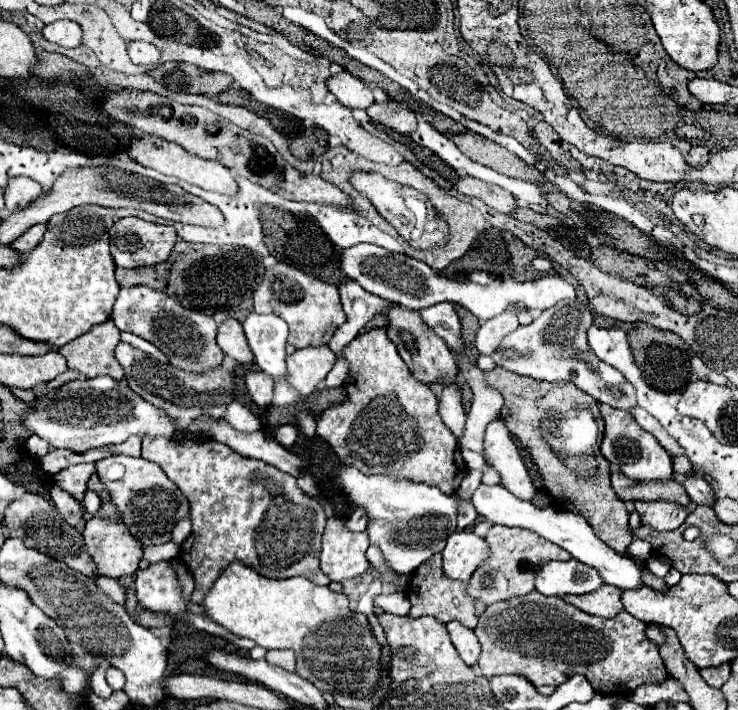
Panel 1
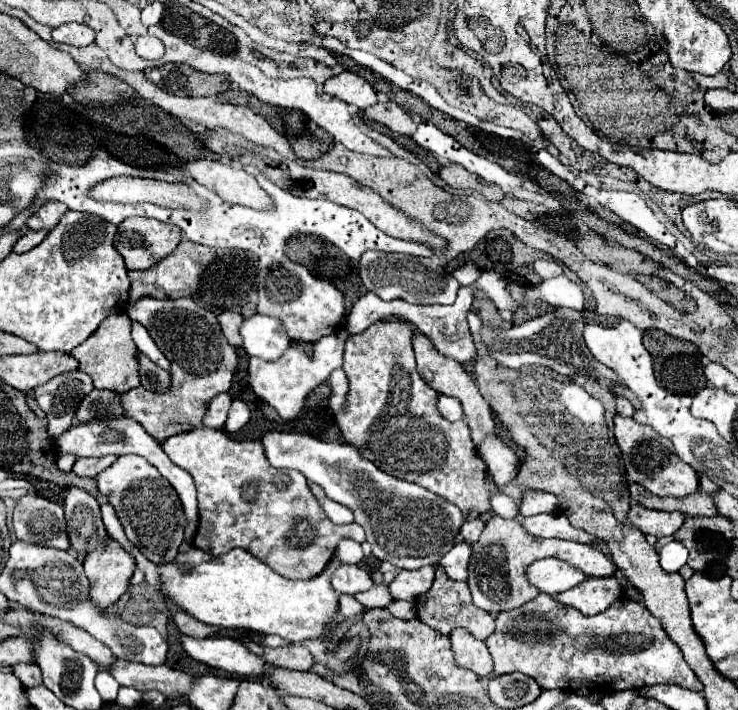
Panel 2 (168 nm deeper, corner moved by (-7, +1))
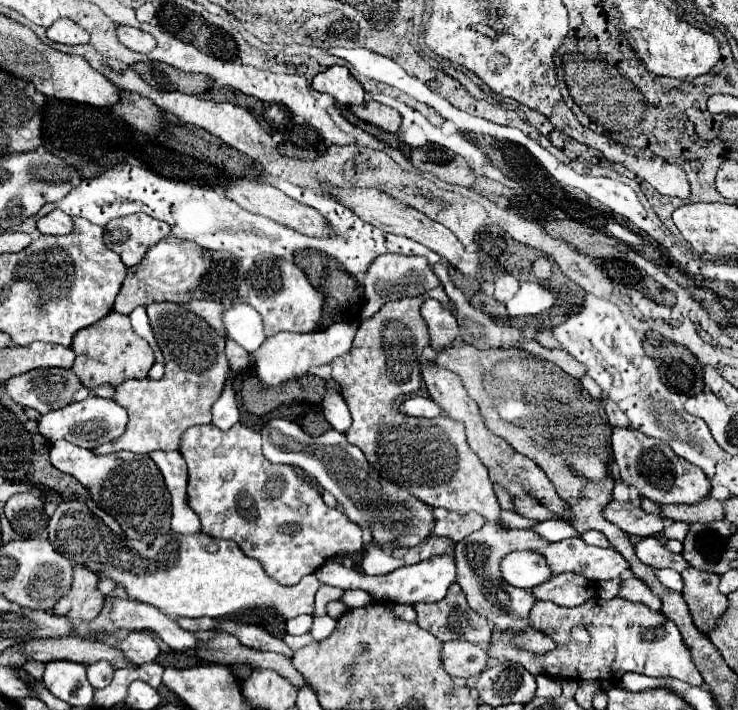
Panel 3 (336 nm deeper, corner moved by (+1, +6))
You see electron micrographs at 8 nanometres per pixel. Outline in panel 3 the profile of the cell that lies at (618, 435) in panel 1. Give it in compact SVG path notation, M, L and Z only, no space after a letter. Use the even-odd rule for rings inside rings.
M629 428L613 430L613 458L619 464L621 478L635 486L643 498L657 504L699 504L711 492L711 482L703 470L687 464L683 458L675 456L667 444L661 440L643 436L641 432L631 432Z

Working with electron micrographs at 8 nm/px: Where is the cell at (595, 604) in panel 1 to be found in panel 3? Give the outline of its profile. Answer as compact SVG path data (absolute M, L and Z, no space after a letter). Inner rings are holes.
M557 574L551 580L533 588L533 596L537 600L549 600L559 606L581 606L587 600L595 598L597 584L579 576L579 574Z

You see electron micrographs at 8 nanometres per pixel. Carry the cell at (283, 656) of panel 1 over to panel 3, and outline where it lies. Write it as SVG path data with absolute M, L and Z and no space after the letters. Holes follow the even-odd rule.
M223 620L217 624L219 630L225 630L229 634L233 634L235 638L239 638L245 646L255 648L255 650L271 650L277 654L283 654L287 658L293 656L293 650L289 646L285 646L285 642L281 638L271 636L265 628L257 626L257 624L245 624L245 622L233 622L233 620Z

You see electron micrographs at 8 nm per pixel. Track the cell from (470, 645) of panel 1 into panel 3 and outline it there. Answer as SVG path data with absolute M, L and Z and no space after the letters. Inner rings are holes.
M445 642L441 650L443 668L449 676L475 678L487 668L487 652L471 642Z

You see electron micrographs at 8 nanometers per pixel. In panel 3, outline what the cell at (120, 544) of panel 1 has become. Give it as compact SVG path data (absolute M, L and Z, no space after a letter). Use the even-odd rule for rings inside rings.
M75 566L71 590L55 604L51 612L55 616L63 616L69 620L81 620L81 622L95 620L105 604L103 596L99 596L99 590L95 588L97 582L99 576L95 576L89 568Z

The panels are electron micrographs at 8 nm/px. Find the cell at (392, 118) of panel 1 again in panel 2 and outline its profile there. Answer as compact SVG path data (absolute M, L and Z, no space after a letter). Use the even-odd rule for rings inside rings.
M393 101L367 107L365 115L375 123L387 125L391 131L395 131L399 135L413 135L417 131L417 123L411 119L411 115Z

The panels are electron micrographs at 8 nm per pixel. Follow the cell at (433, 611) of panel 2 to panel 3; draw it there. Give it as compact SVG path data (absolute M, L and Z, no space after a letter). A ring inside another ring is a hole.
M451 584L447 596L441 602L435 604L417 604L417 624L431 632L439 642L449 642L449 640L467 640L473 644L489 644L491 640L491 628L487 624L487 620L483 620L483 616L479 616L465 600L463 590L459 584Z

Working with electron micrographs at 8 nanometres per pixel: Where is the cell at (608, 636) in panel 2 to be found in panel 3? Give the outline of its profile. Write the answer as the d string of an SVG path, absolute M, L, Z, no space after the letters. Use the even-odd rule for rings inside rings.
M591 598L589 602L575 608L565 608L551 602L535 602L535 608L531 610L531 624L535 624L535 628L543 628L543 632L557 642L555 652L543 656L543 660L535 660L531 652L519 652L519 648L511 648L511 644L507 644L507 636L497 632L499 636L493 636L489 644L489 656L521 664L533 676L567 676L571 680L603 678L617 682L623 674L637 672L653 678L677 678L691 686L703 684L701 672L695 668L691 652L683 644L681 632L675 628L675 624L663 612L641 608L641 604L627 602L623 598Z

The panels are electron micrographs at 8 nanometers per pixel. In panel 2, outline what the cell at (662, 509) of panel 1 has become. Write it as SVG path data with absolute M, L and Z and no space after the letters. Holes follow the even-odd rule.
M633 505L629 509L629 523L633 523L645 535L651 533L655 537L667 537L673 535L685 523L685 515L679 511L667 513L667 511L653 511L643 505Z

